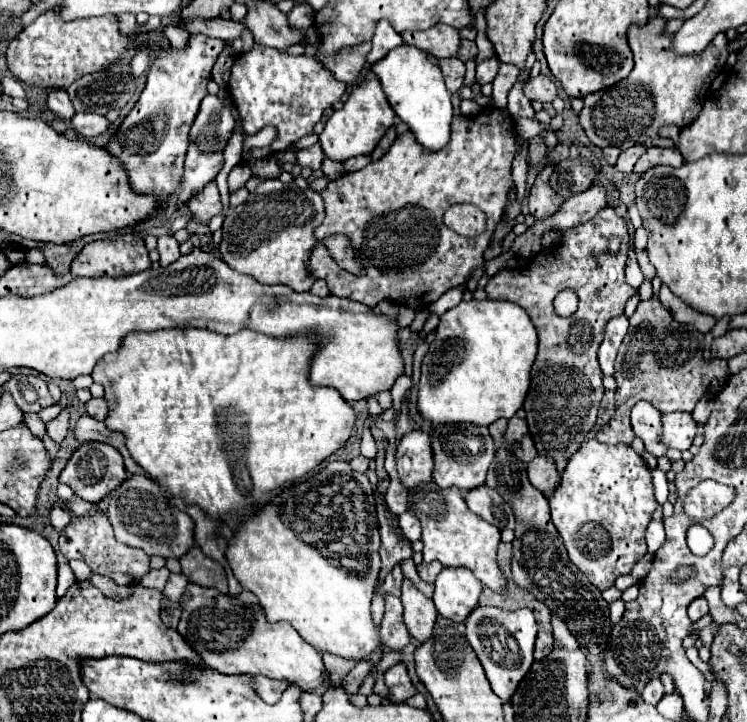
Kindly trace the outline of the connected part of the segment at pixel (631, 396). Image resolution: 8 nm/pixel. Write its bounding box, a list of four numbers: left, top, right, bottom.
[596,297,730,445]

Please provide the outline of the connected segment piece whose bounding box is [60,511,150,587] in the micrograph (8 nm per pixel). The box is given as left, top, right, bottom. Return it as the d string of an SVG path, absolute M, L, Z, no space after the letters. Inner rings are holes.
M90 511L84 517L72 517L72 521L60 533L60 551L68 559L86 561L94 573L112 577L118 585L128 585L128 587L136 585L142 579L142 575L146 575L150 571L150 567L148 567L150 557L142 549L134 549L134 547L128 547L128 545L116 541L112 525L110 525L106 513L102 513L102 511Z

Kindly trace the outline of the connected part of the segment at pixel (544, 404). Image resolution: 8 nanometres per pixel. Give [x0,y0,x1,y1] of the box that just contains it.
[486,207,636,463]

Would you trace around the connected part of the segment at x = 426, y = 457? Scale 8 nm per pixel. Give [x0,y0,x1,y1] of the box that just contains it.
[396,431,434,487]

